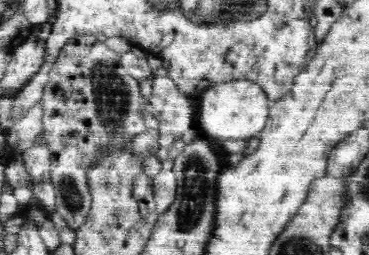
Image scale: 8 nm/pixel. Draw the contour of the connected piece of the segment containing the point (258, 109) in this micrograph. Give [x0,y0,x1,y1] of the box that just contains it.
[195,79,272,143]

